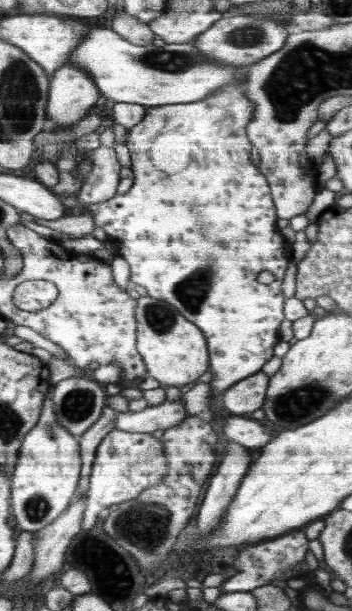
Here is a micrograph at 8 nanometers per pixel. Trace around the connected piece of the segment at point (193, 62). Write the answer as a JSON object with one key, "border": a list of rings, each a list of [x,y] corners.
{"border":[[[111,27],[90,28],[87,38],[71,50],[67,63],[85,69],[94,78],[102,96],[117,103],[159,107],[195,103],[213,95],[217,90],[247,83],[249,68],[207,59],[193,42],[165,43],[164,46],[131,44]]]}

